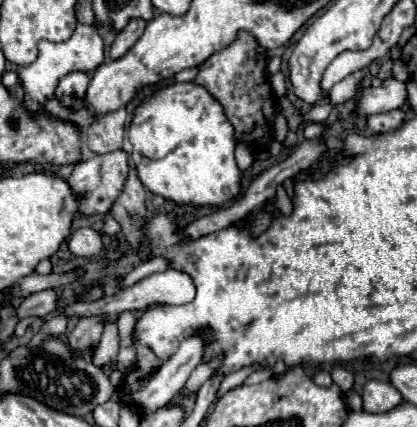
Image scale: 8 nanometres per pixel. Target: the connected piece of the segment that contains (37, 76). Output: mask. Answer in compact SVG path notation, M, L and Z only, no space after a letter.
M78 24L72 38L66 40L66 42L40 42L40 54L36 58L36 62L32 62L30 66L24 66L18 70L20 74L20 80L22 80L22 86L24 86L24 100L26 100L26 106L30 110L36 110L40 106L44 106L50 114L58 116L58 118L64 118L64 120L72 120L72 122L78 122L82 124L84 128L92 124L92 116L86 112L86 110L78 110L78 112L72 112L72 110L66 110L56 98L54 98L54 90L58 86L58 80L70 72L94 72L102 62L104 62L104 40L102 36L98 34L98 30L94 26L84 26L84 24Z

